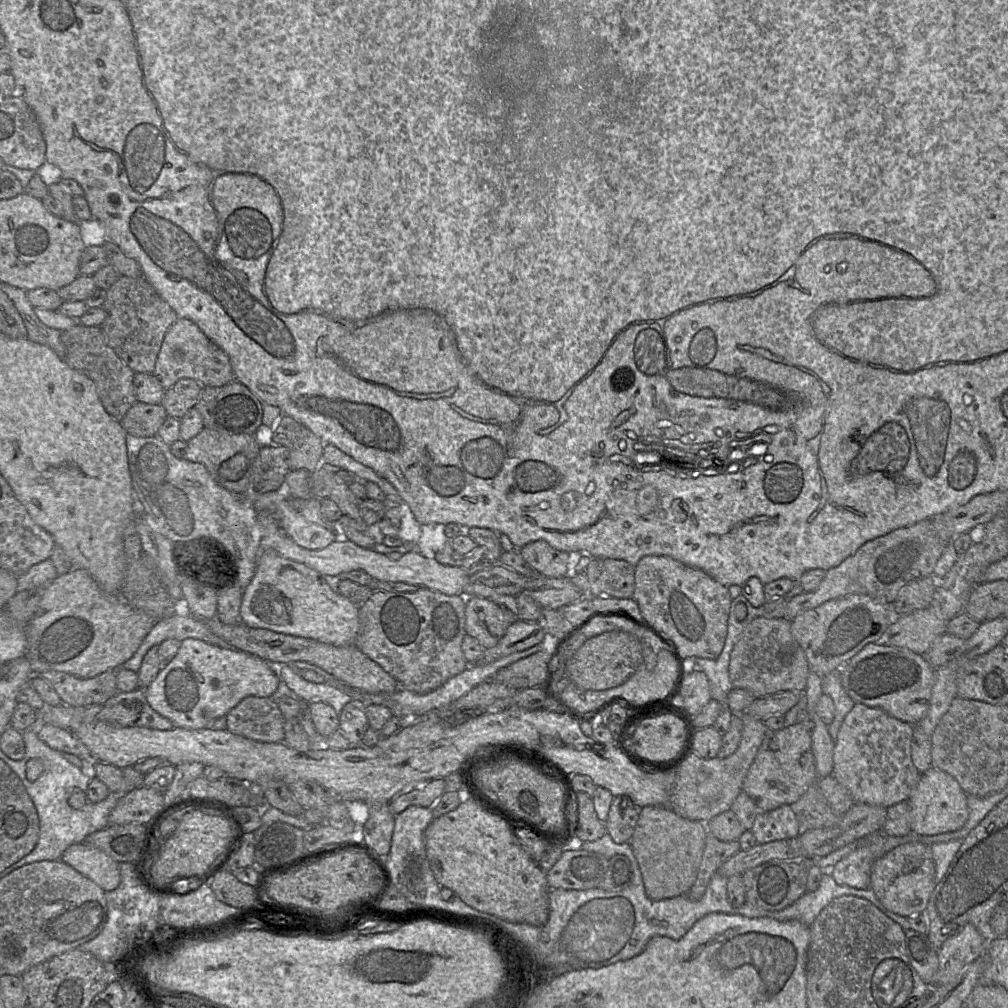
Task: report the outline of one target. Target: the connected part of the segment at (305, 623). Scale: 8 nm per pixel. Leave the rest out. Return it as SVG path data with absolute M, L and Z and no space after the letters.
M273 549L258 557L253 578L243 589L241 624L273 632L313 639L334 646L352 645L359 629L356 605L333 591L324 576L305 564L285 558Z

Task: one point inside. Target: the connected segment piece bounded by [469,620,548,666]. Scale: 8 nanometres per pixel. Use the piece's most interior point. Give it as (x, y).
(520, 635)

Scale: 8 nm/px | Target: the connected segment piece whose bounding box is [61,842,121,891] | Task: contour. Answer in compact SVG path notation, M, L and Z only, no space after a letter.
M87 843L69 846L63 852L61 860L105 891L116 889L121 882L119 862Z

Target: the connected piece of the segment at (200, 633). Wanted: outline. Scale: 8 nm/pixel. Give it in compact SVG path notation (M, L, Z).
M178 611L170 617L156 621L136 652L122 667L137 672L150 648L159 646L168 639L182 641L187 638L199 639L221 648L233 648L225 640L215 635L205 621L195 618L186 611Z

